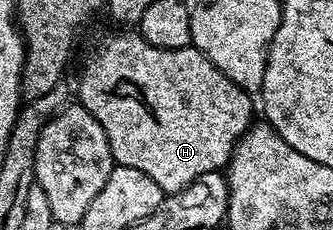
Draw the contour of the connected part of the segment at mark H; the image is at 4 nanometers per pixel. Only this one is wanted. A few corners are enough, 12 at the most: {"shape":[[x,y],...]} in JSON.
{"shape":[[104,38],[77,100],[166,195],[225,170],[251,94],[199,49]]}

